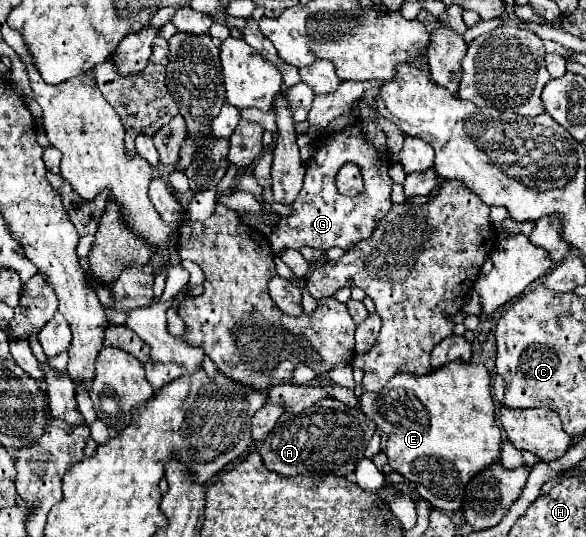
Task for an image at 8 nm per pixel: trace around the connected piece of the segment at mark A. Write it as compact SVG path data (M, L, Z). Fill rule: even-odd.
M327 397L299 415L283 413L267 439L255 443L255 449L263 457L265 467L279 473L281 477L345 477L351 475L355 471L355 465L365 457L367 443L375 431L377 425L373 419L363 415L359 409L351 409L341 401Z

